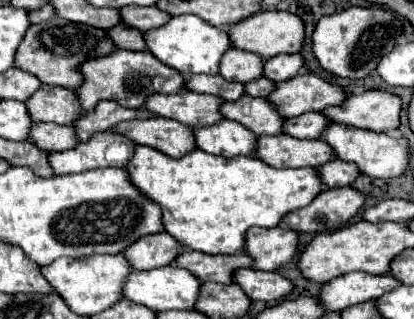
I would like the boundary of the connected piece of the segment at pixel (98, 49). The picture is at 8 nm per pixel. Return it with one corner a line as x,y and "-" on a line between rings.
54,16
54,20
34,24
28,28
16,52
16,68
22,68
34,74
36,78
40,78
42,84
76,90
82,86
82,80
84,80
80,72
82,62
108,56
114,50
118,48
114,48
114,42
110,40
110,36
106,36
106,30
90,28
86,24
70,24
68,20

